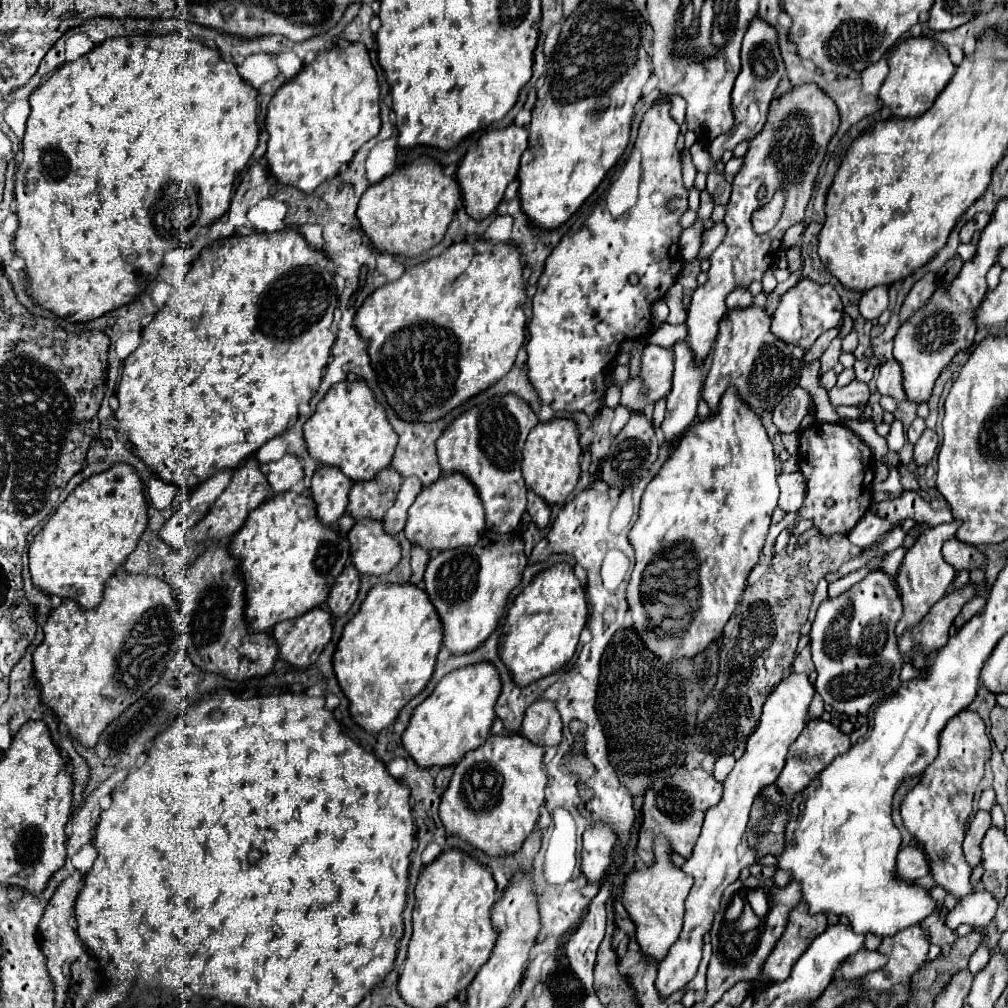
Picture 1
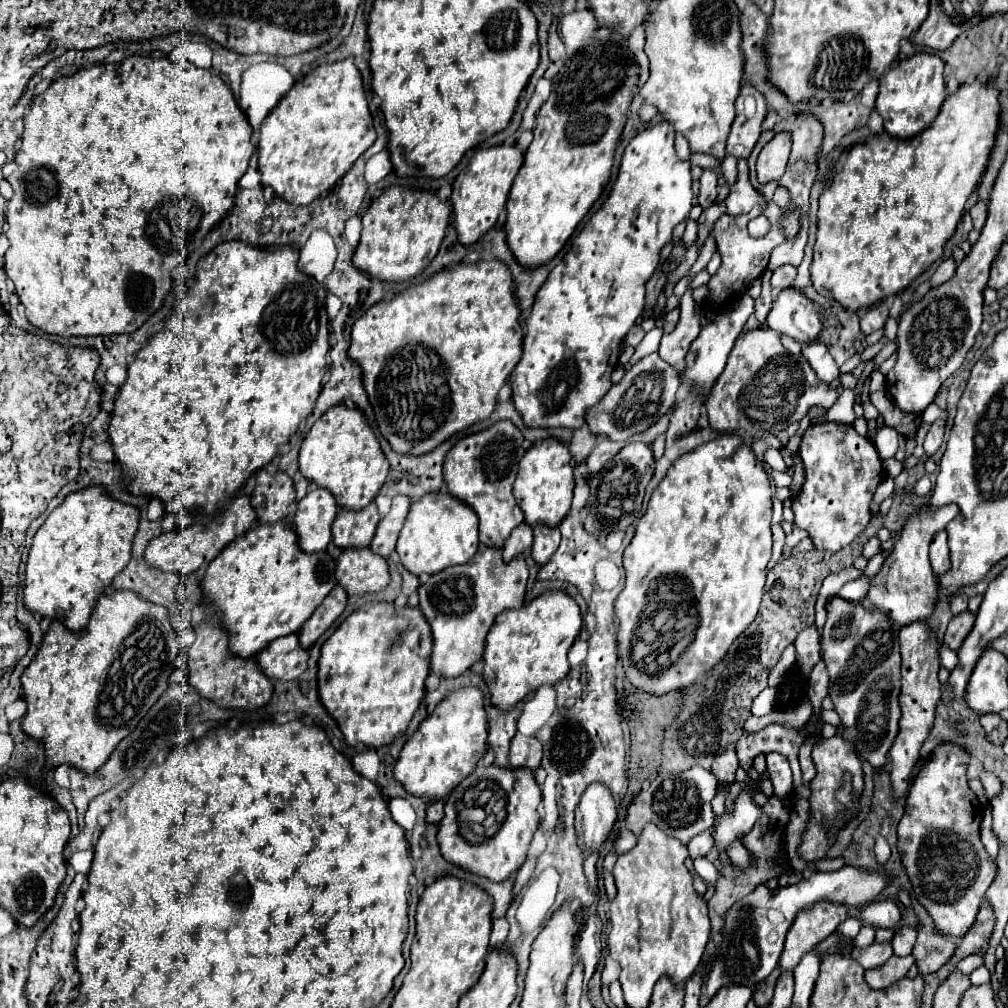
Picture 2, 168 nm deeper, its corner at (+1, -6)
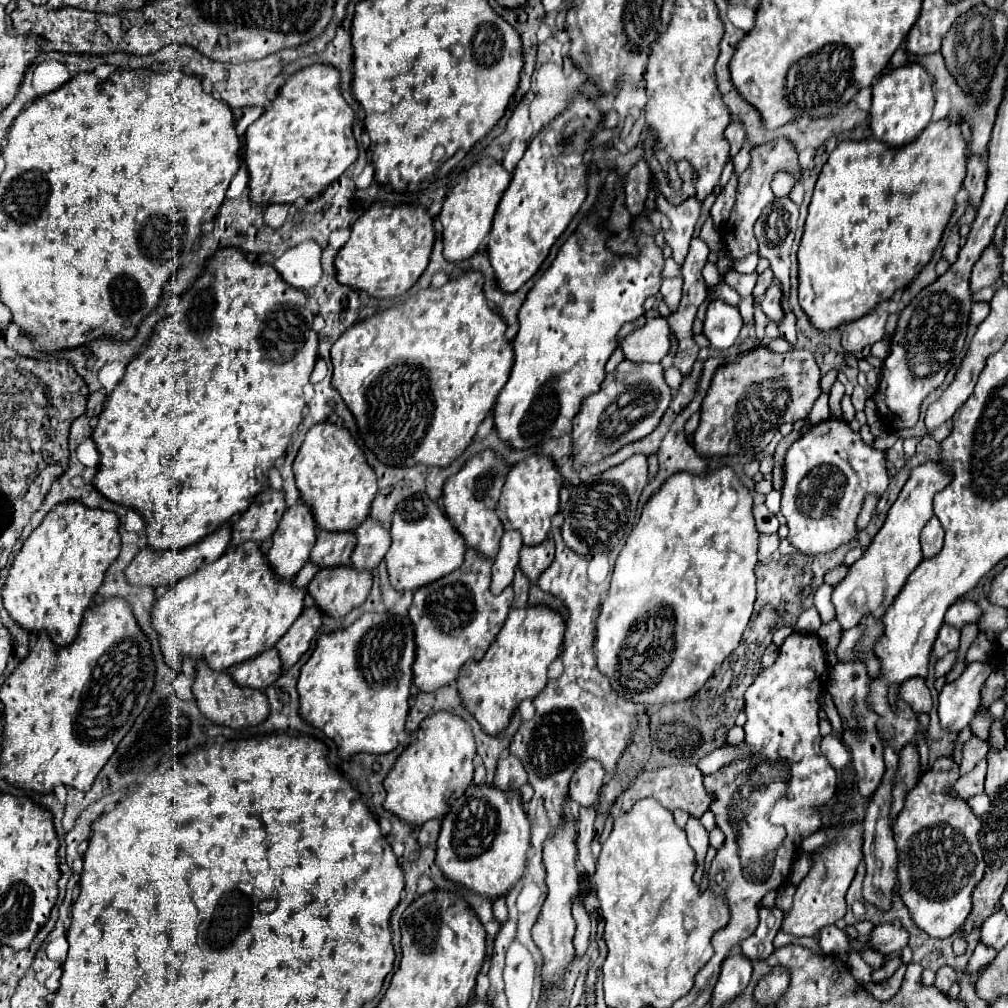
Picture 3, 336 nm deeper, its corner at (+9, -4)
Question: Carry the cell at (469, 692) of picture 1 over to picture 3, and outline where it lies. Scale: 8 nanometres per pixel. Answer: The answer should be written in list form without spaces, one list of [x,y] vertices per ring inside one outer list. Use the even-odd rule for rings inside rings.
[[[447,711],[427,717],[383,781],[383,787],[387,791],[387,797],[383,801],[385,811],[393,813],[413,829],[419,829],[431,819],[443,819],[447,815],[447,809],[451,807],[451,801],[455,801],[455,797],[463,797],[463,793],[471,785],[473,759],[473,733],[461,717]]]

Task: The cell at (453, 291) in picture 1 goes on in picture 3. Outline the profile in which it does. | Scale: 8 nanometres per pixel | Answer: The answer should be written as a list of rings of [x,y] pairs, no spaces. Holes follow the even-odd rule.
[[[479,271],[465,273],[459,279],[449,281],[447,285],[443,285],[439,289],[427,287],[427,289],[419,291],[417,295],[409,297],[405,303],[395,305],[391,309],[385,309],[385,311],[379,311],[379,313],[375,313],[375,315],[371,315],[359,323],[355,323],[333,345],[333,349],[331,349],[331,357],[333,357],[331,385],[333,385],[333,389],[337,389],[341,393],[343,401],[351,409],[365,447],[371,449],[375,453],[375,457],[379,461],[383,461],[385,465],[403,465],[403,467],[411,467],[411,465],[447,467],[447,465],[451,465],[451,461],[455,461],[469,447],[469,443],[473,441],[473,437],[477,433],[477,427],[487,417],[487,413],[493,409],[499,391],[503,389],[503,385],[509,379],[509,371],[513,367],[513,349],[511,349],[511,343],[505,339],[507,323],[499,317],[499,313],[493,313],[489,309],[481,287],[483,287],[483,277]]]

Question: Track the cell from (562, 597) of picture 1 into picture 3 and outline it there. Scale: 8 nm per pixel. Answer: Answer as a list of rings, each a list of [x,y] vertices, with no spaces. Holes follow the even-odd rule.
[[[545,607],[511,609],[505,625],[489,645],[481,661],[467,661],[457,677],[457,689],[465,709],[483,725],[485,733],[501,733],[507,729],[515,709],[525,699],[535,699],[547,685],[547,669],[557,659],[563,645],[565,621]]]

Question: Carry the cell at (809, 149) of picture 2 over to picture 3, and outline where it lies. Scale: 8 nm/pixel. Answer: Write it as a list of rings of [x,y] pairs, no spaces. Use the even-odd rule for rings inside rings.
[[[769,141],[769,143],[763,143],[761,147],[751,149],[751,163],[743,171],[743,175],[739,177],[737,201],[731,209],[729,221],[725,223],[725,227],[721,231],[723,243],[731,251],[731,259],[743,259],[747,253],[757,251],[753,225],[759,219],[759,215],[763,213],[763,209],[767,205],[771,205],[771,201],[775,199],[775,195],[771,191],[771,179],[773,179],[775,171],[779,171],[779,169],[789,169],[789,171],[795,171],[797,175],[801,173],[801,167],[799,167],[799,161],[797,161],[797,151],[793,149],[793,145],[789,141]]]

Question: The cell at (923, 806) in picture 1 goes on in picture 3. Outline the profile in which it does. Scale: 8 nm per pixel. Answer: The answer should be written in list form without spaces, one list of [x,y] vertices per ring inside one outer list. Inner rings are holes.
[[[945,759],[943,771],[925,773],[915,789],[909,791],[905,805],[893,825],[893,839],[897,843],[899,855],[899,895],[903,895],[905,905],[911,911],[913,921],[931,937],[945,939],[963,927],[971,911],[971,891],[983,879],[985,861],[979,845],[979,817],[969,809],[969,805],[959,797],[949,797],[945,789],[957,781],[957,765],[951,759]]]

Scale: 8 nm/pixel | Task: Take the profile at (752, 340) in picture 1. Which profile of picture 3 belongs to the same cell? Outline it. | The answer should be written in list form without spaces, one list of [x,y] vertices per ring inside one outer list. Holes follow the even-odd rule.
[[[757,347],[741,359],[725,363],[717,369],[703,401],[701,421],[693,435],[695,449],[705,459],[715,455],[755,457],[769,445],[783,423],[799,421],[809,415],[821,393],[819,379],[821,373],[813,355],[797,349],[789,353],[773,353],[765,347]]]

